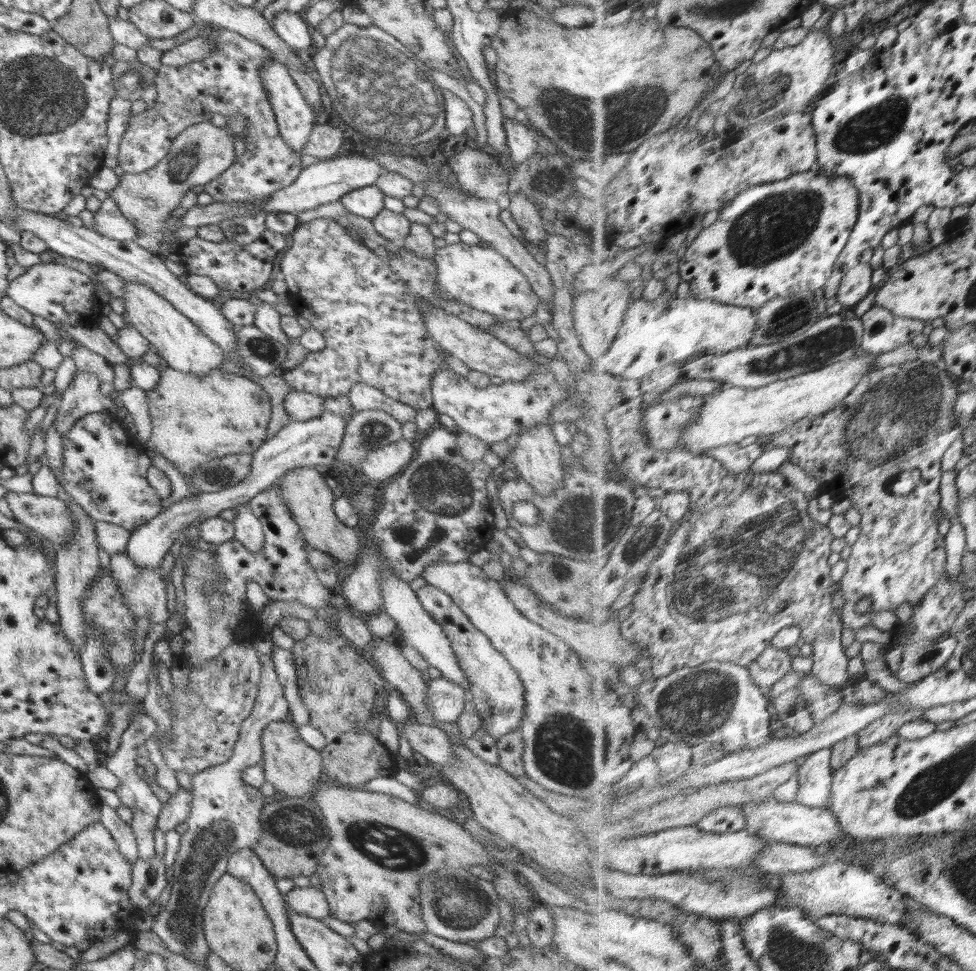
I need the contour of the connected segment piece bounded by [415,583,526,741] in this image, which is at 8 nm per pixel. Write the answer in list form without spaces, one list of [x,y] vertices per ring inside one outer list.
[[[426,583],[415,593],[424,610],[442,627],[451,642],[452,651],[456,652],[460,669],[464,671],[464,677],[470,683],[468,691],[474,697],[476,712],[483,718],[481,728],[496,741],[503,735],[519,730],[524,720],[526,690],[512,666],[443,590]]]

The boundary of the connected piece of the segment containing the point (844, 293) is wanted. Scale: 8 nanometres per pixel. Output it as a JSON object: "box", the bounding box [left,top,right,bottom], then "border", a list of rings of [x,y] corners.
{"box":[837,263,874,307],"border":[[[860,263],[855,269],[849,270],[837,294],[838,301],[845,307],[857,306],[872,294],[874,268],[870,263]]]}

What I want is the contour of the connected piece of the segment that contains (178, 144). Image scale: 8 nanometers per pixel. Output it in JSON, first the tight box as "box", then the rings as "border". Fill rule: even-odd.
{"box":[108,115,249,261],"border":[[[236,115],[229,122],[227,128],[216,127],[210,121],[187,126],[173,140],[165,158],[154,168],[139,174],[124,172],[118,177],[118,186],[108,192],[121,214],[140,231],[135,242],[142,249],[158,256],[158,259],[164,261],[166,258],[158,253],[162,239],[167,236],[164,221],[168,221],[172,211],[181,206],[180,201],[184,195],[192,187],[210,183],[235,162],[234,138],[244,140],[249,130],[249,120],[244,115]]]}

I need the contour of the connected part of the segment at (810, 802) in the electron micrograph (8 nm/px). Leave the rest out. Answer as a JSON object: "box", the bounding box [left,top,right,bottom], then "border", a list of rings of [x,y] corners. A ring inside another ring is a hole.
{"box":[797,749,835,807],"border":[[[832,749],[808,756],[799,772],[801,782],[797,802],[810,807],[826,807],[832,799],[835,772],[831,772]]]}

